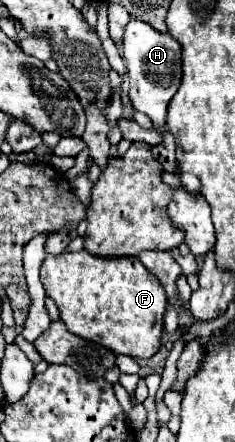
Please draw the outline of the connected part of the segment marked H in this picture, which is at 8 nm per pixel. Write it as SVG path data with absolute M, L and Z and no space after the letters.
M131 18L123 32L123 58L129 76L129 98L135 110L153 120L155 130L163 134L167 120L167 106L181 86L181 44L171 34L157 32L153 26L139 18Z

